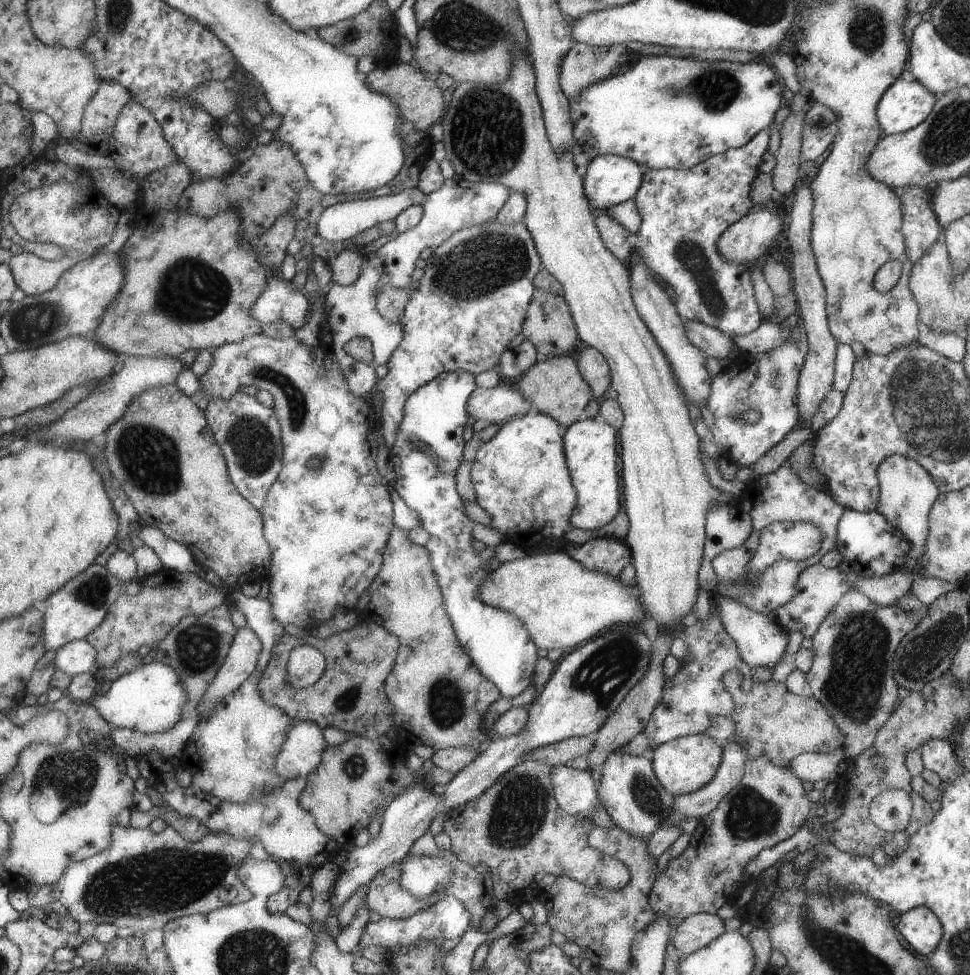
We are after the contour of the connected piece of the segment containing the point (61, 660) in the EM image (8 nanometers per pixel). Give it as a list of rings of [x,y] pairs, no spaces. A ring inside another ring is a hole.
[[[73,640],[57,650],[52,661],[55,668],[69,674],[78,676],[93,670],[93,664],[97,661],[97,650],[86,640]]]

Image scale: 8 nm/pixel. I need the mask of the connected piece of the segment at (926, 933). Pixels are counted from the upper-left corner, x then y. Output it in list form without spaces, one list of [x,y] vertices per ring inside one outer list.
[[[916,904],[912,909],[901,913],[897,930],[901,932],[907,944],[917,954],[923,956],[929,956],[933,950],[936,950],[943,937],[940,920],[930,909],[921,904]]]

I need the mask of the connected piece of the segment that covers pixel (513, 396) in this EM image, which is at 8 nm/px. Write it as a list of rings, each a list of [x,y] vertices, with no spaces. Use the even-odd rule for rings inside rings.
[[[501,383],[489,389],[476,387],[469,394],[467,406],[471,421],[485,420],[497,424],[533,410],[527,396]]]

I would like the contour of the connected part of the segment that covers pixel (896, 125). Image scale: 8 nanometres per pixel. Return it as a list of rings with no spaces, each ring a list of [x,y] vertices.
[[[898,79],[876,106],[881,134],[898,134],[920,125],[932,113],[936,100],[937,96],[921,82]]]

